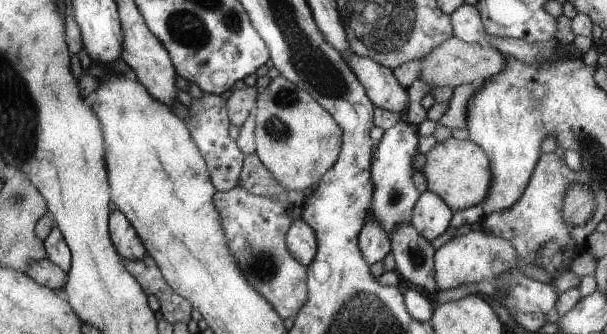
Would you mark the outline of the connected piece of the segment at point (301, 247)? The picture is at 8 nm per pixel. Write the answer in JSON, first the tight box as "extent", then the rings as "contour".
{"extent":[287,218,318,267],"contour":[[[302,218],[296,220],[287,233],[287,247],[288,252],[291,252],[292,256],[300,261],[300,264],[307,267],[312,260],[315,260],[318,251],[315,230]]]}

